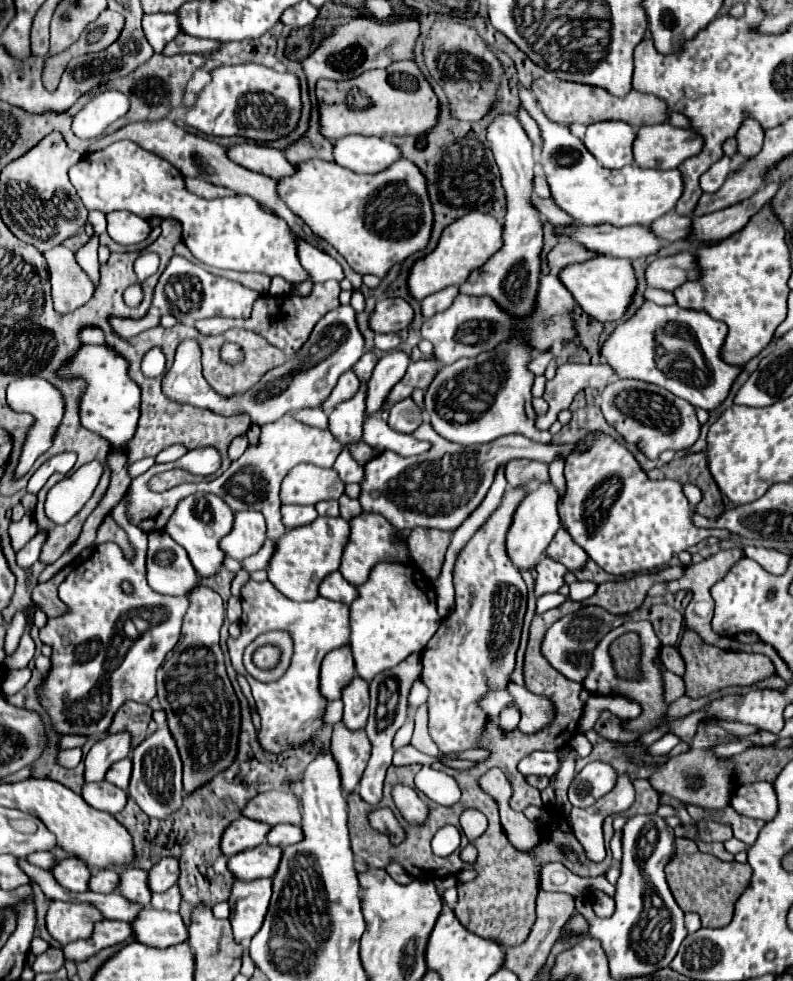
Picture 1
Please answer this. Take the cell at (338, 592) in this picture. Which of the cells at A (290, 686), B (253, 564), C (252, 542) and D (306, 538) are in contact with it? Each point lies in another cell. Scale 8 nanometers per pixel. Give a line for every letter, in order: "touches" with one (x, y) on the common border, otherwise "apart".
A: touches (333, 600)
B: apart
C: apart
D: touches (323, 578)

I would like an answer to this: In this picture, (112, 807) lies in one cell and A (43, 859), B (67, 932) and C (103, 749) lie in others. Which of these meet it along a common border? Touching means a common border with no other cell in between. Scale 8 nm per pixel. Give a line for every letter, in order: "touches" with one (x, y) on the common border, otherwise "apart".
A: apart
B: apart
C: touches (94, 781)

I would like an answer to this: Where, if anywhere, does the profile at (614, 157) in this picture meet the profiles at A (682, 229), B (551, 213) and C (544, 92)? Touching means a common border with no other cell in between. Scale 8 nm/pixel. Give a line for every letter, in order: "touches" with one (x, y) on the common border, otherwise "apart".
A: apart
B: apart
C: touches (616, 120)

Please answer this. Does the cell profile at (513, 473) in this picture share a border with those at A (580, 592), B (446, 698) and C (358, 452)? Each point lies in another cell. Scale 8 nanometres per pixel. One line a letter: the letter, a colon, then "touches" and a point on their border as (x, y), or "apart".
A: apart
B: touches (518, 486)
C: apart

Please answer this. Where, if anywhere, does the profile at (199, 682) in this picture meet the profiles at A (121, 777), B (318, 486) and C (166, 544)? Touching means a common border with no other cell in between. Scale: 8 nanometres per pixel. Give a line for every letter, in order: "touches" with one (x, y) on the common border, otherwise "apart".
A: apart
B: apart
C: touches (193, 588)

